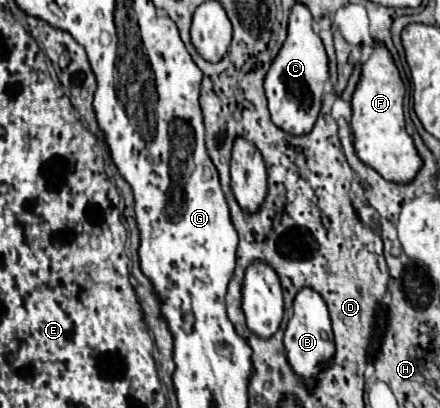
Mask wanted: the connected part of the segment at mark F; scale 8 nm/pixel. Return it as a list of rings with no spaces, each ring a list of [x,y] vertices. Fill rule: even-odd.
[[[376,43],[370,59],[362,63],[362,77],[352,97],[350,127],[356,135],[354,149],[356,155],[362,159],[362,163],[372,167],[386,181],[394,181],[394,183],[410,183],[422,167],[422,157],[418,155],[412,137],[406,133],[404,107],[402,107],[404,93],[406,89],[394,65],[392,55],[386,51],[384,45]]]

